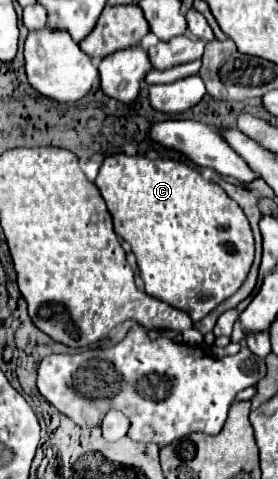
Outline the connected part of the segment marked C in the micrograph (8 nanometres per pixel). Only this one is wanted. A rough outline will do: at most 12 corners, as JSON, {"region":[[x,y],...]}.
{"region":[[183,162],[95,184],[149,296],[199,322],[255,256],[241,206]]}

